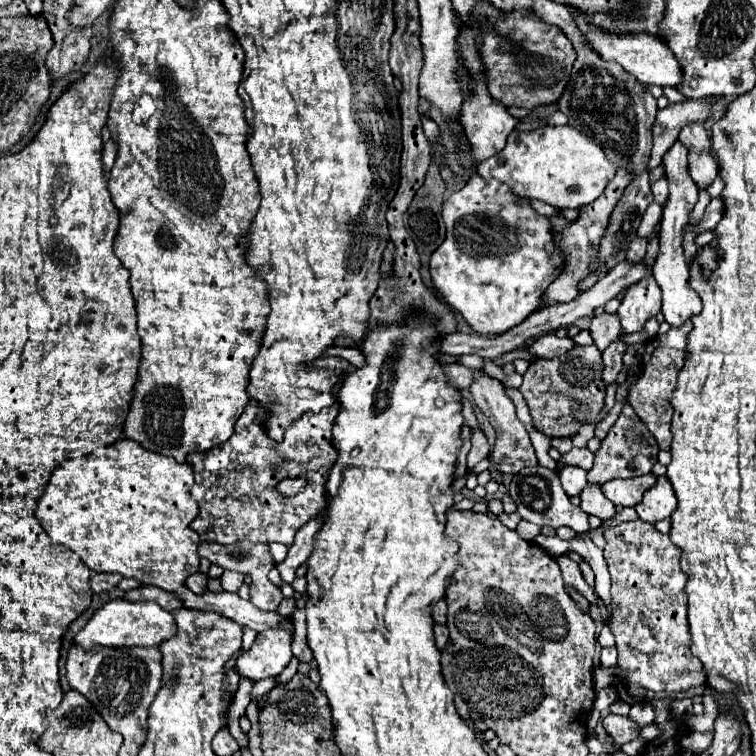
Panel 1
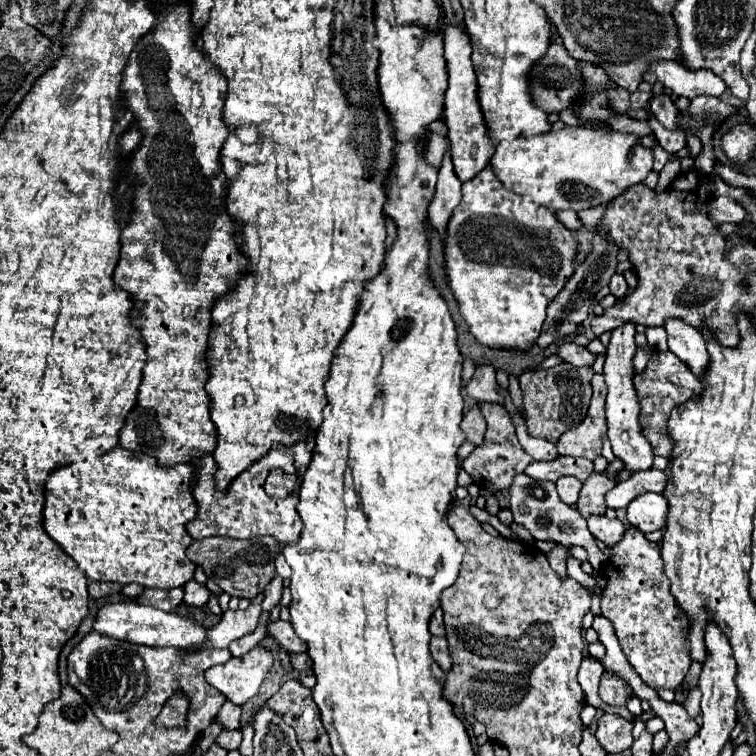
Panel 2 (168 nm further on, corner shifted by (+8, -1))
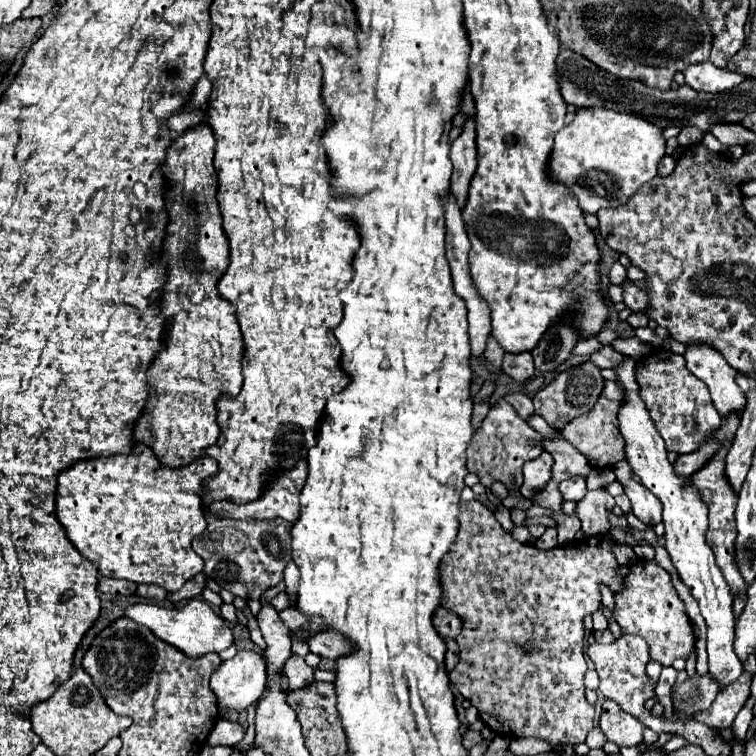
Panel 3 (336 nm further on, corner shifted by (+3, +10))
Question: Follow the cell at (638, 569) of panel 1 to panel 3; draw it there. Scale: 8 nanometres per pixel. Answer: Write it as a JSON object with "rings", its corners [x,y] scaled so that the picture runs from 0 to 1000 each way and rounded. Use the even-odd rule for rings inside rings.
{"rings":[[[849,739],[849,745],[836,747],[833,758],[825,763],[825,776],[812,787],[812,819],[817,821],[825,840],[844,840],[860,856],[860,872],[889,880],[894,872],[910,872],[921,843],[915,821],[907,811],[905,795],[889,774],[886,758],[876,753],[868,739]]]}

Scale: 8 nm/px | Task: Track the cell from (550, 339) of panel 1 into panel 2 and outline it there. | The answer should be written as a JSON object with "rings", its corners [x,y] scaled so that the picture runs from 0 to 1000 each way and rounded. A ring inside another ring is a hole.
{"rings":[[[745,455],[737,466],[747,479],[763,484],[763,487],[771,487],[771,484],[784,484],[787,479],[787,468],[782,468],[776,460],[771,458],[763,458],[763,455]]]}

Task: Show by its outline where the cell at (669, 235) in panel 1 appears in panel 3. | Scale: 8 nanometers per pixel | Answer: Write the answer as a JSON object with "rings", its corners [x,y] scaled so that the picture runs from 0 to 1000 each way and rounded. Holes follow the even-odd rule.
{"rings":[[[934,454],[907,456],[905,475],[910,491],[937,509],[952,549],[966,546],[966,541],[984,541],[987,522],[971,504],[981,493],[966,485],[950,462]]]}

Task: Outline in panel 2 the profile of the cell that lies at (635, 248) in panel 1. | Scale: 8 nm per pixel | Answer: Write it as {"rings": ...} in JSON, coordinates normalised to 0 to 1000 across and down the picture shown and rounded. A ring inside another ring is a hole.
{"rings":[[[813,362],[813,365],[808,368],[806,384],[808,384],[808,389],[811,389],[816,397],[821,397],[821,394],[829,389],[829,373],[827,373],[824,362]]]}

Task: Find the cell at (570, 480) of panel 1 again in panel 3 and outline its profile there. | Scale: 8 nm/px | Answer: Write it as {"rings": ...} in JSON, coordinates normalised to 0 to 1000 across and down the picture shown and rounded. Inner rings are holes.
{"rings":[[[754,631],[741,639],[743,657],[749,663],[767,663],[775,652],[775,631]]]}

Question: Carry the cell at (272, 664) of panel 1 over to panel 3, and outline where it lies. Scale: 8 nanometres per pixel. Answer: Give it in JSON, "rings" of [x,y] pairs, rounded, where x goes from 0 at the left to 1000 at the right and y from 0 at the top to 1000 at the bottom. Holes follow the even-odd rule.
{"rings":[[[315,861],[307,872],[294,874],[280,890],[278,909],[288,922],[291,938],[323,940],[339,930],[352,906],[352,877],[344,864]]]}

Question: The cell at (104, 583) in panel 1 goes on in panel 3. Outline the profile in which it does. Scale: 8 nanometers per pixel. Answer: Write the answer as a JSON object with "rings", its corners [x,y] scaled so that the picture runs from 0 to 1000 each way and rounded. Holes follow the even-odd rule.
{"rings":[[[132,763],[130,769],[130,782],[135,784],[159,784],[159,787],[172,787],[180,782],[180,771],[167,769],[167,766],[143,766],[143,763]]]}

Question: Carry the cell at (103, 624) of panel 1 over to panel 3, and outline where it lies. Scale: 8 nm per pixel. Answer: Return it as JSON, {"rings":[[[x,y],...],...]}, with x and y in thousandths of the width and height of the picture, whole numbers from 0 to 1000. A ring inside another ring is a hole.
{"rings":[[[251,792],[241,806],[230,806],[230,803],[222,806],[206,798],[180,798],[180,800],[167,803],[164,811],[169,819],[196,829],[209,845],[241,858],[249,869],[265,869],[278,861],[291,864],[310,851],[307,835],[299,827],[299,821],[291,813],[286,813],[283,806],[267,792]]]}

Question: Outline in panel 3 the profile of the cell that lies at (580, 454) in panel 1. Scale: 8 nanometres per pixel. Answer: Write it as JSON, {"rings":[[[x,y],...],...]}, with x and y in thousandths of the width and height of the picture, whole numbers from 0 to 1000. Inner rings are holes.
{"rings":[[[717,599],[714,604],[696,610],[693,615],[693,642],[688,644],[688,652],[698,660],[706,660],[706,652],[722,642],[722,636],[728,636],[728,620],[730,620],[730,602],[728,599]]]}

